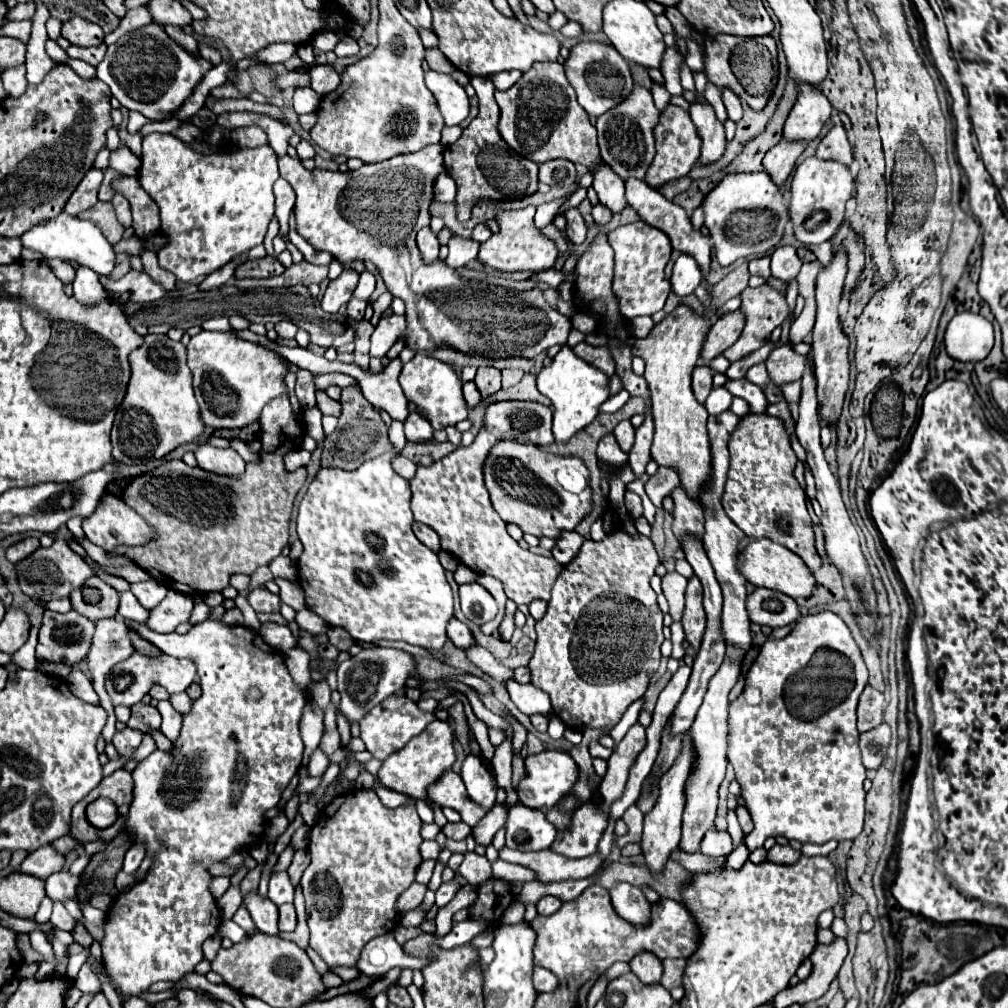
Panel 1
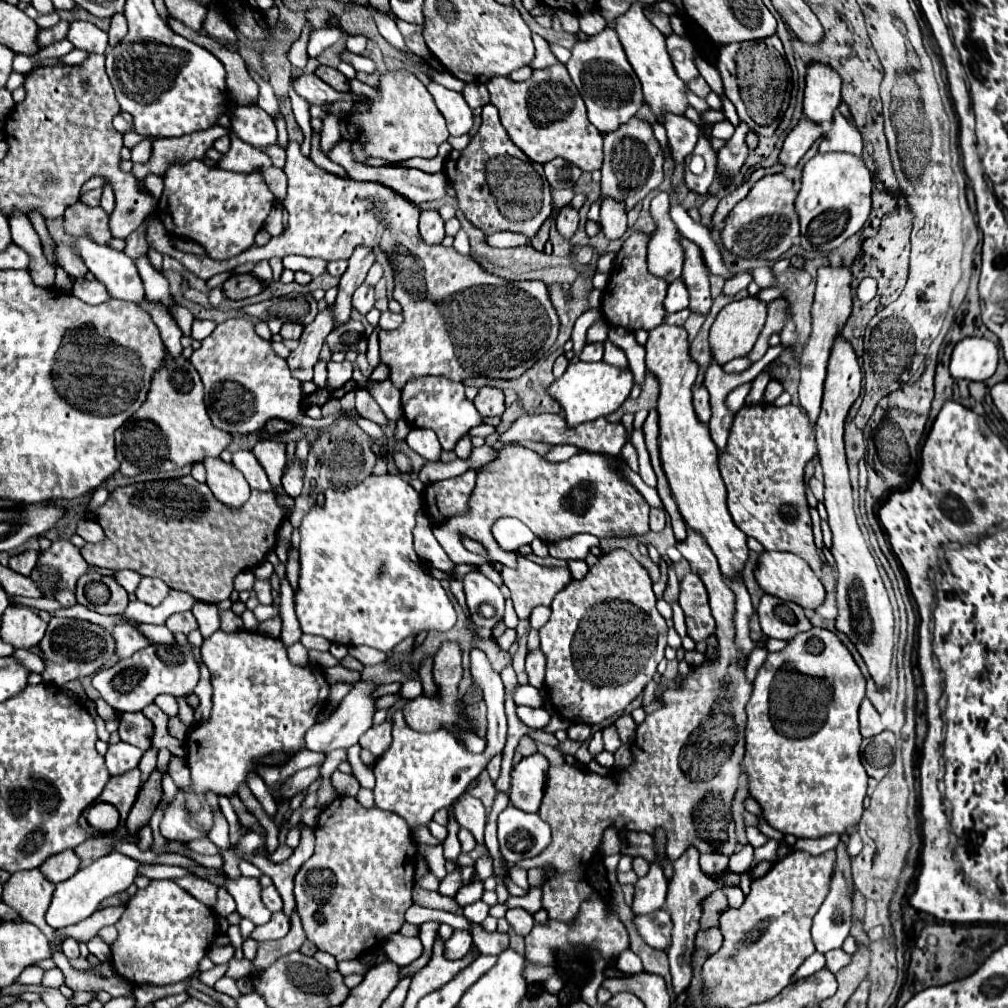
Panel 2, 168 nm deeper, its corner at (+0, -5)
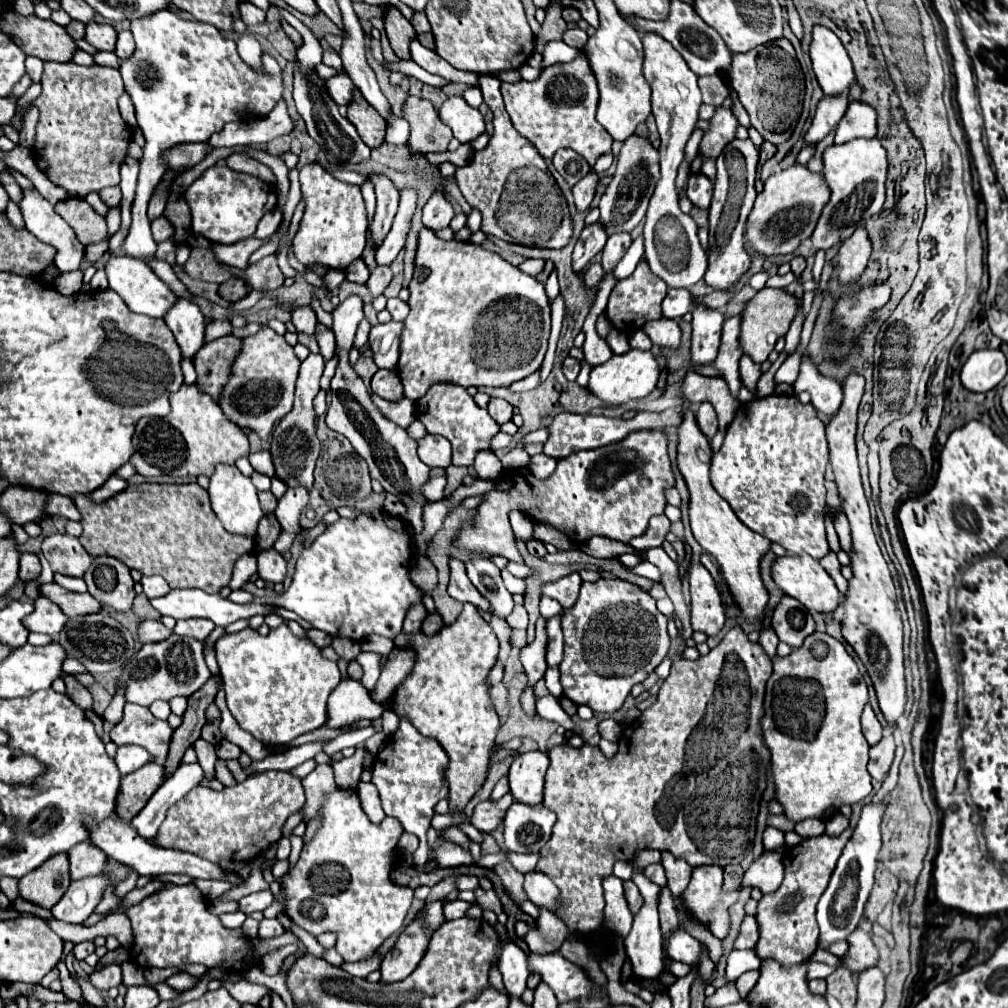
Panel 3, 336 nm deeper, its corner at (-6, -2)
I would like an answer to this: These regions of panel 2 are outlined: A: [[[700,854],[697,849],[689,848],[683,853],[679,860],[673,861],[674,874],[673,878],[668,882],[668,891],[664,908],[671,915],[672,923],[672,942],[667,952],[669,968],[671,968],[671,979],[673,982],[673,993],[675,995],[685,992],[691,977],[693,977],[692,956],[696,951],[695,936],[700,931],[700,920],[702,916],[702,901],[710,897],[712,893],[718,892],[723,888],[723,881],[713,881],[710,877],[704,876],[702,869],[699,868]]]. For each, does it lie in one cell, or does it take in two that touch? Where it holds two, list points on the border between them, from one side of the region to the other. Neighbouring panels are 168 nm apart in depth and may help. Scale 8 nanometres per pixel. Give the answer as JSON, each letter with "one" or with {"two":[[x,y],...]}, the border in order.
{"A":"one"}

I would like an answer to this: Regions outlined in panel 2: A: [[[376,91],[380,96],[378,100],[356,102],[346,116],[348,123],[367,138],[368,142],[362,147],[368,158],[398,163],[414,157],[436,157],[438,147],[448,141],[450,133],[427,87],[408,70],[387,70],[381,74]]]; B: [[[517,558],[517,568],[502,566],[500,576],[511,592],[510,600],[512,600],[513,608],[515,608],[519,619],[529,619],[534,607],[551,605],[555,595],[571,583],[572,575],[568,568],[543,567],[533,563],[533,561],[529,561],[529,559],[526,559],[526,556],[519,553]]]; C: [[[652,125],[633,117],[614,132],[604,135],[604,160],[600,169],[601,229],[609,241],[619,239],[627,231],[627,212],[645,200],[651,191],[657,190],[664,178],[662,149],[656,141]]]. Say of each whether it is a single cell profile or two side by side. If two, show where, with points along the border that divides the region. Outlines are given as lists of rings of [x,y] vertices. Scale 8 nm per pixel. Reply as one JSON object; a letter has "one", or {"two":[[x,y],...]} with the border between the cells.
{"A":"one","B":"one","C":{"two":[[601,201],[603,199],[614,199],[626,212]]}}

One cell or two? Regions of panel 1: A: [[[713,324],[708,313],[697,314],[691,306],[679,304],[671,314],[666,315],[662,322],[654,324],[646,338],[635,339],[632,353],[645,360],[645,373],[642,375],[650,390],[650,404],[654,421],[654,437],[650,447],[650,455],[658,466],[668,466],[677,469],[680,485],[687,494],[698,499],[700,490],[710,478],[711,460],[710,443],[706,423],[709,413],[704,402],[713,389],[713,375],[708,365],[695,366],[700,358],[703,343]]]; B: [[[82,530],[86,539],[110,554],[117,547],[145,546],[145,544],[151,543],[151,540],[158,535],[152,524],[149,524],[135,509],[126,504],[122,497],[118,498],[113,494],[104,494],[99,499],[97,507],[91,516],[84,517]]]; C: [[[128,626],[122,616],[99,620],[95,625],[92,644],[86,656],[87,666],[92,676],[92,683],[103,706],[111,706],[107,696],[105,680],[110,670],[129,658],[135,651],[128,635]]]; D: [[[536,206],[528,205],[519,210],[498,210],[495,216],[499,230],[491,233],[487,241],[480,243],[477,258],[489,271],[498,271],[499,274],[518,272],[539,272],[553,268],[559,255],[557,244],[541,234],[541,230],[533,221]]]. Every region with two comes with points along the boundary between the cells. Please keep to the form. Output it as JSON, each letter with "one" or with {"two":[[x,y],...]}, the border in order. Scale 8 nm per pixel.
{"A":{"two":[[695,366],[691,373],[691,389],[694,397],[703,404]]},"B":"one","C":"one","D":"one"}

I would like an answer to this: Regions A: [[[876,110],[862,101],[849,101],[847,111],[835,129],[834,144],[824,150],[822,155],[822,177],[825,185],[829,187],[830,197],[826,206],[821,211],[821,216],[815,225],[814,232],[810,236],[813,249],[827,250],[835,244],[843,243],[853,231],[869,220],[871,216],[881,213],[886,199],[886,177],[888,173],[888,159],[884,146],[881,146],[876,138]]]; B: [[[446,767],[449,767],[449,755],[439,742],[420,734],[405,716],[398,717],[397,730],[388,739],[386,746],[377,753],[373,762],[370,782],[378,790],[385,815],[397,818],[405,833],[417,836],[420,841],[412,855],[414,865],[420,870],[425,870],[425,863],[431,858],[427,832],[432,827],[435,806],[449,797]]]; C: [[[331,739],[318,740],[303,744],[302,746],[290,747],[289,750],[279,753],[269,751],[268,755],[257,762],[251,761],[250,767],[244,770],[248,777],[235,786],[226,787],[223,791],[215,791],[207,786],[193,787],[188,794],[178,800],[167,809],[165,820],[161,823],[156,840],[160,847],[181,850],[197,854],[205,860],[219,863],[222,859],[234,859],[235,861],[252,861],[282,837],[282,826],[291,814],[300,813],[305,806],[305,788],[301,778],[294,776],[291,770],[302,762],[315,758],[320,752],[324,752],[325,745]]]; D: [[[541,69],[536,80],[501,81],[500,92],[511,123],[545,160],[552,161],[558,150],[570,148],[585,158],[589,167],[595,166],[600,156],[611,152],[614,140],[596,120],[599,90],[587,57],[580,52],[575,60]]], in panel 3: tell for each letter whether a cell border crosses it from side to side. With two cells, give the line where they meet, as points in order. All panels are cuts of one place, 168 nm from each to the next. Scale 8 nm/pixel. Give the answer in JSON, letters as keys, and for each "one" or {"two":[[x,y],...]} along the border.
{"A":{"two":[[875,137],[856,137],[843,143],[834,144]]},"B":"one","C":{"two":[[290,771],[265,770],[248,775]]},"D":"one"}

